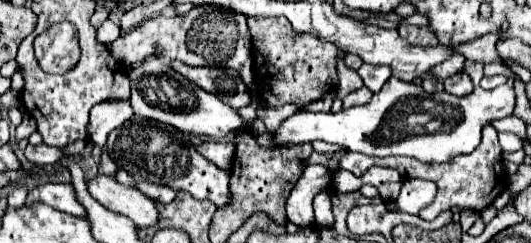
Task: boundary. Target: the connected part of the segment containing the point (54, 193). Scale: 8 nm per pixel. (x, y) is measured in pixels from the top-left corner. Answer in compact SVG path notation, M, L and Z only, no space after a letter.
M44 183L44 185L30 189L28 197L26 197L26 205L32 205L36 201L46 203L46 205L50 205L62 213L74 215L74 217L86 217L84 207L74 197L74 189L66 183Z

